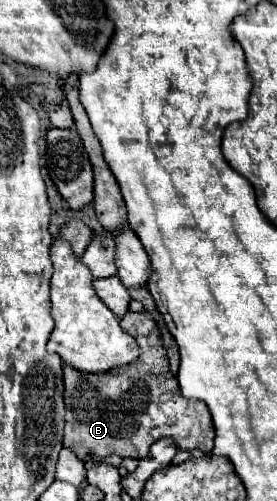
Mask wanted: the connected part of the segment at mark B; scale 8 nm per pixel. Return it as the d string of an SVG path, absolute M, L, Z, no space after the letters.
M127 312L121 326L139 344L139 358L135 362L99 374L81 372L63 364L67 408L63 446L73 450L77 458L87 464L101 462L111 454L141 460L149 454L151 444L161 438L173 438L181 450L197 448L209 454L215 436L209 410L205 404L181 396L177 378L169 372L167 354L155 320L147 312Z

